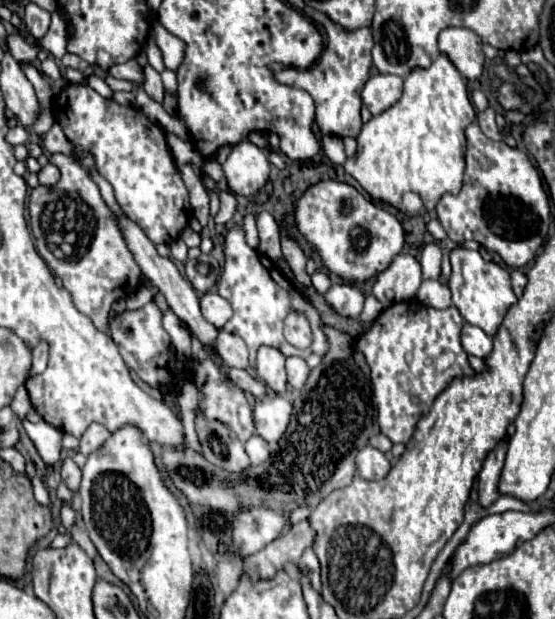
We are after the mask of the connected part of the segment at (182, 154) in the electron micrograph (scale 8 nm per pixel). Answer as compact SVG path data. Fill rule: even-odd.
M167 134L167 142L169 142L169 148L171 148L171 152L173 152L173 158L175 158L175 162L177 162L177 166L181 166L181 164L191 164L191 162L195 162L195 164L203 164L203 156L201 154L197 154L197 150L189 144L189 142L183 142L181 138L177 138L175 134Z

